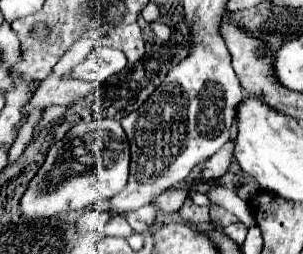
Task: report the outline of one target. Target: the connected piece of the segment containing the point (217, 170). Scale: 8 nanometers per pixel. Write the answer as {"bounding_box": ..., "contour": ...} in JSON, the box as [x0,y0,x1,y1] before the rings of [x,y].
{"bounding_box":[200,127,236,181],"contour":[[[232,127],[230,141],[216,155],[212,155],[206,161],[206,167],[204,167],[202,175],[200,175],[202,181],[216,181],[216,179],[220,179],[226,173],[226,169],[230,165],[230,159],[232,159],[232,143],[234,143],[234,137],[236,137],[236,129]]]}

